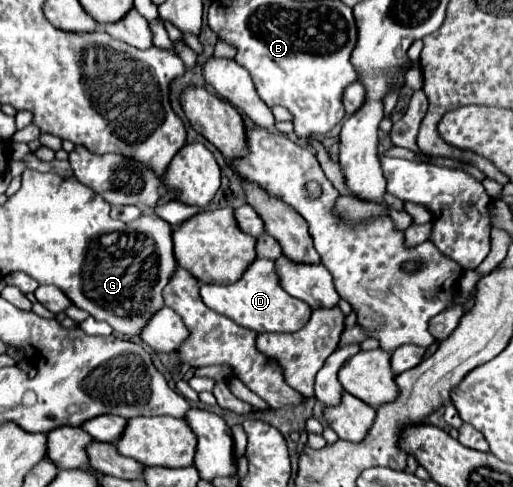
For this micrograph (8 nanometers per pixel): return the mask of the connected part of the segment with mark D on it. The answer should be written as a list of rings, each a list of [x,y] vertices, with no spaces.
[[[254,259],[236,283],[230,283],[230,285],[204,283],[204,285],[200,285],[200,297],[216,313],[228,315],[238,325],[254,329],[256,333],[264,333],[264,331],[294,333],[306,325],[306,321],[310,319],[310,313],[312,313],[312,309],[306,307],[302,299],[288,295],[280,287],[280,281],[278,281],[278,275],[274,269],[274,261],[270,261],[270,259]]]

